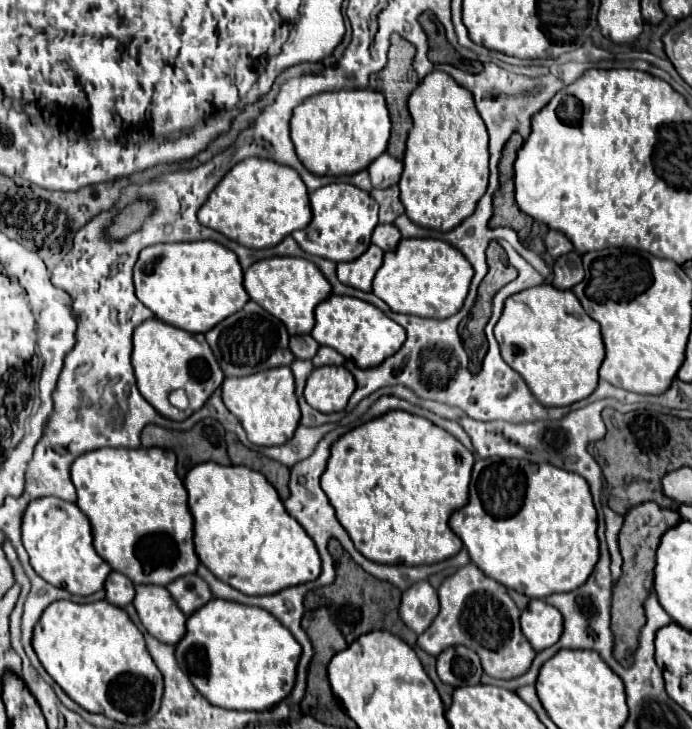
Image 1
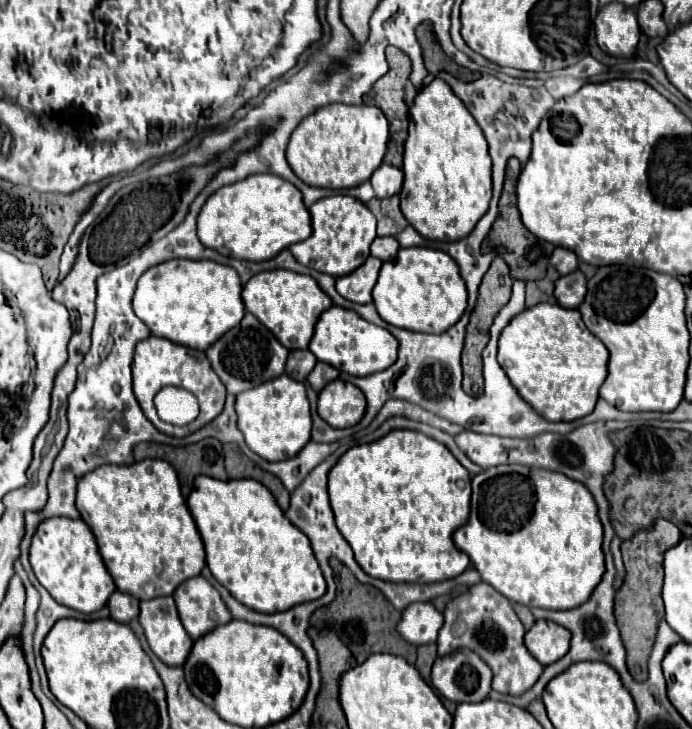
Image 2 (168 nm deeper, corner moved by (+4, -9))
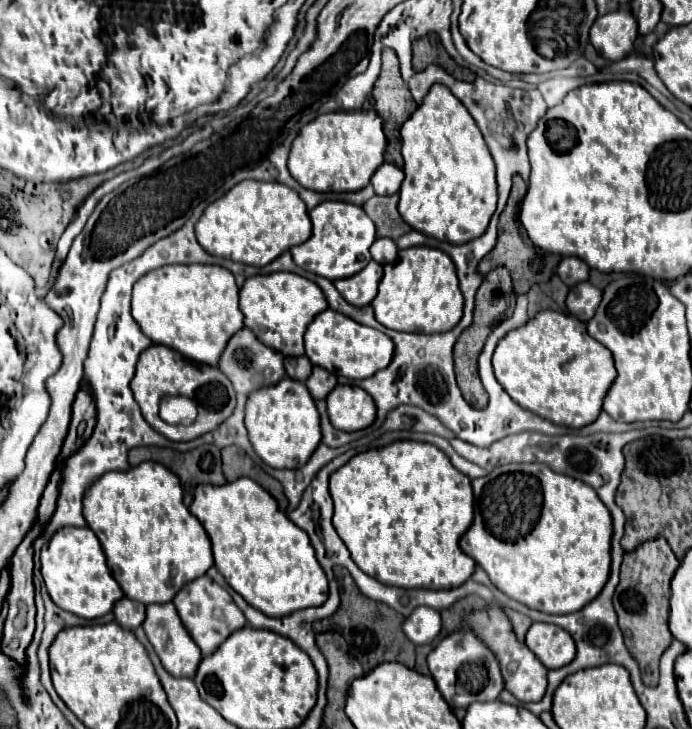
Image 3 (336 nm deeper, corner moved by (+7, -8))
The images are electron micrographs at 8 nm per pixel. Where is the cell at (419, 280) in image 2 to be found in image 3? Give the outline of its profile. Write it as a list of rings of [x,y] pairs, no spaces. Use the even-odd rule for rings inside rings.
[[[414,246],[398,252],[398,260],[394,264],[384,266],[384,276],[380,280],[380,288],[376,298],[372,300],[376,320],[398,332],[448,332],[462,318],[462,292],[458,288],[456,268],[452,258],[442,250],[430,246]]]

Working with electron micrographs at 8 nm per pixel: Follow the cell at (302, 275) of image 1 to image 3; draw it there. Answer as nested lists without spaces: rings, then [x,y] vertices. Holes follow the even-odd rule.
[[[274,272],[268,276],[252,276],[240,288],[240,310],[244,312],[244,326],[250,328],[260,342],[278,350],[284,356],[302,356],[304,354],[304,332],[306,326],[314,320],[316,314],[324,312],[328,302],[322,290],[290,272]]]

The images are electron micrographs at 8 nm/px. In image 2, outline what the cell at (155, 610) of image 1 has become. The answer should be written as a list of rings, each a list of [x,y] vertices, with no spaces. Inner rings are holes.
[[[155,597],[141,601],[139,623],[145,631],[151,651],[169,665],[181,665],[191,647],[193,639],[187,635],[179,623],[179,615],[173,603],[173,597]]]

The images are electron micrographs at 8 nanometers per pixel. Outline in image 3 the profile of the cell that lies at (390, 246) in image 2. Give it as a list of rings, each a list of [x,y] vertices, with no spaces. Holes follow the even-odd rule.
[[[378,238],[372,246],[370,246],[370,254],[376,262],[380,264],[392,264],[398,256],[398,248],[396,248],[396,242],[394,240],[388,240],[388,238]]]

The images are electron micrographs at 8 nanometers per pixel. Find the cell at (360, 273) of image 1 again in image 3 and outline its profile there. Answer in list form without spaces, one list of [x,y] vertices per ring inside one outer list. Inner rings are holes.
[[[372,260],[358,274],[354,274],[350,278],[336,280],[334,286],[344,296],[344,300],[350,302],[352,306],[368,306],[378,292],[380,278],[382,278],[382,266]]]

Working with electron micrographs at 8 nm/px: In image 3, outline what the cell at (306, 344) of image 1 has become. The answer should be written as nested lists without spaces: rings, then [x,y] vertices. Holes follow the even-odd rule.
[[[298,356],[298,358],[286,358],[284,360],[284,368],[286,368],[286,376],[298,382],[306,382],[308,374],[312,372],[312,362],[308,362],[306,356]]]

